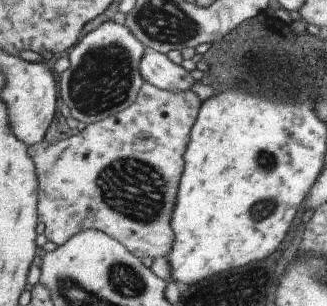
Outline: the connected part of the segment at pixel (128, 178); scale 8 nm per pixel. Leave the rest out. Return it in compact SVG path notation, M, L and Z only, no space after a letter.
M143 82L136 99L122 111L86 124L83 130L68 139L50 143L42 139L28 146L28 157L35 167L37 221L44 225L44 237L59 246L76 232L100 230L139 259L165 257L173 240L169 215L183 168L183 153L200 104L190 90L162 91Z

